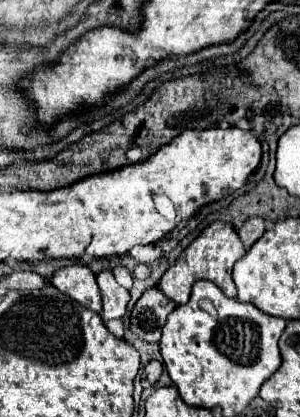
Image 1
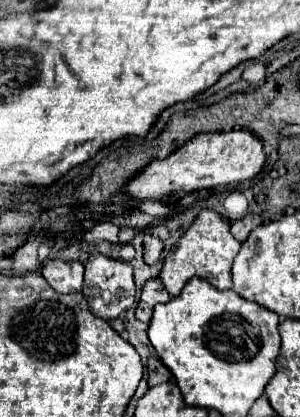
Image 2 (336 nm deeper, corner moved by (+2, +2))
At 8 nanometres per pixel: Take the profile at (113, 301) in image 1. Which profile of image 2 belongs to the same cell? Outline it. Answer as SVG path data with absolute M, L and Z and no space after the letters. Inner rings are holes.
M90 254L88 260L84 262L84 288L82 294L88 300L90 312L102 320L114 320L118 318L132 302L134 302L134 276L132 276L132 266L122 260L108 258L104 254Z

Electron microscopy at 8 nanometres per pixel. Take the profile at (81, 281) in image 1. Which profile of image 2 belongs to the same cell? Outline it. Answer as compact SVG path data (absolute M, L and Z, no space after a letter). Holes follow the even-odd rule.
M50 260L42 266L40 274L60 294L70 294L70 292L80 292L82 290L84 266L78 260L72 260L72 262Z

